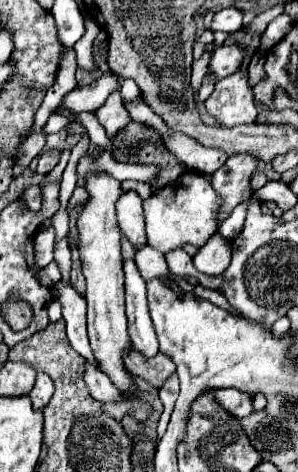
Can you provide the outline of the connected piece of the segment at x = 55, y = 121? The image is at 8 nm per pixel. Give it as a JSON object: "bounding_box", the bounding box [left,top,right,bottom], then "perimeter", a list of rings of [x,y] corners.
{"bounding_box":[44,113,76,134],"perimeter":[[[53,113],[49,117],[46,126],[44,127],[44,132],[46,132],[46,134],[57,133],[67,124],[74,121],[76,121],[75,115],[64,116],[64,115],[59,115],[57,113]]]}

